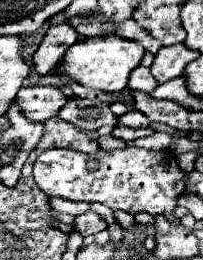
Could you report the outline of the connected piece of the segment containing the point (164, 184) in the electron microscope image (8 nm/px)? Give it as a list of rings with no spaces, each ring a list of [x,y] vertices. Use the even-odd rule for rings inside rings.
[[[123,147],[123,149],[95,151],[95,153],[81,153],[73,149],[49,149],[49,151],[43,151],[33,165],[35,183],[47,197],[61,197],[69,201],[87,201],[87,203],[99,201],[109,209],[123,209],[131,215],[145,211],[151,215],[165,215],[171,221],[175,221],[171,211],[177,207],[177,197],[185,191],[185,175],[179,175],[179,173],[181,169],[169,151],[149,151],[143,147]],[[93,159],[97,161],[99,167],[91,171],[87,165]]]

